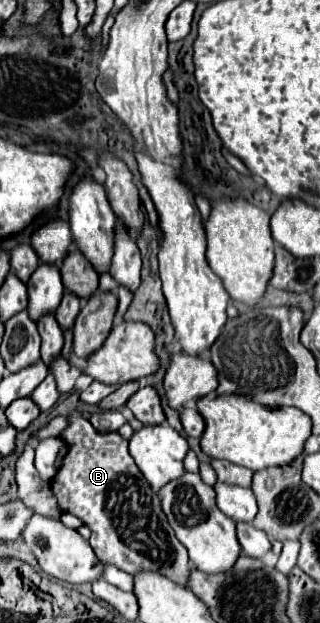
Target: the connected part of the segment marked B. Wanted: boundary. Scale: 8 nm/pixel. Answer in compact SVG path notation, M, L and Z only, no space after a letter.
M81 414L71 416L71 426L61 434L61 438L69 444L69 452L63 458L63 466L51 480L51 490L59 500L59 506L63 512L69 512L85 522L85 526L91 528L89 544L95 550L97 558L101 562L109 562L117 566L119 570L127 574L139 574L139 572L159 572L167 576L171 582L189 588L189 560L187 550L181 546L181 542L175 538L173 528L169 526L163 510L161 500L153 490L149 490L149 484L145 478L141 478L141 470L137 470L129 450L127 440L123 440L117 432L101 434L97 432L89 420L85 420Z

